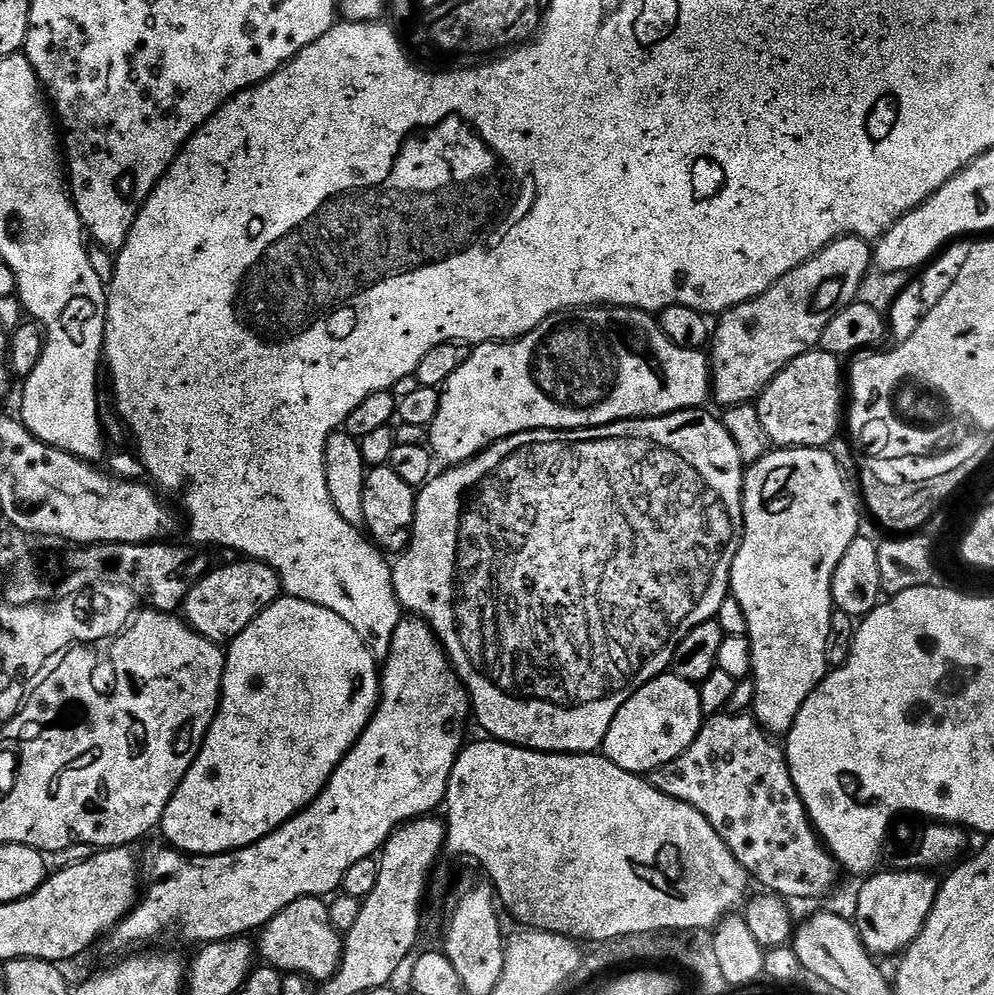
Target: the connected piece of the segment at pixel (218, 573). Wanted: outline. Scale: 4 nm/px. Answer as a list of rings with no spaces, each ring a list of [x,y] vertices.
[[[240,558],[237,561],[237,564],[228,564],[225,568],[213,567],[204,577],[195,581],[185,595],[183,619],[208,640],[230,642],[282,595],[279,572],[259,560]]]

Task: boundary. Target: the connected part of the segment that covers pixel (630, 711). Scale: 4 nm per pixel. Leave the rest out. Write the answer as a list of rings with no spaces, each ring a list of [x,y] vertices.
[[[674,674],[655,676],[646,682],[637,692],[623,704],[614,714],[614,722],[610,722],[610,730],[604,739],[603,755],[607,756],[614,766],[627,772],[651,774],[657,768],[666,766],[674,758],[678,758],[694,742],[694,738],[704,725],[706,714],[702,710],[700,689],[691,680],[683,680]]]

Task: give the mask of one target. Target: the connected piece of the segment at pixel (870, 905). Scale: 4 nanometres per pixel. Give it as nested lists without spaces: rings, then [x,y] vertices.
[[[880,870],[867,877],[856,896],[854,923],[862,942],[877,958],[903,953],[918,938],[936,901],[938,880],[927,871]]]

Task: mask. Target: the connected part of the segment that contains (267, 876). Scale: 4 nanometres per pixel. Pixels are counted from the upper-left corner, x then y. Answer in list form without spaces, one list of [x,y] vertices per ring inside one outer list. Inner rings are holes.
[[[415,614],[405,615],[399,622],[398,628],[394,630],[394,638],[390,642],[388,657],[382,661],[382,671],[380,674],[380,703],[376,705],[376,713],[372,715],[372,720],[366,726],[366,730],[358,738],[358,742],[342,758],[342,762],[334,770],[334,774],[328,779],[328,785],[320,791],[318,798],[313,804],[308,804],[296,816],[291,816],[282,826],[278,826],[268,836],[263,836],[258,842],[254,842],[245,848],[236,848],[233,852],[223,852],[217,856],[190,856],[187,852],[179,851],[171,846],[163,846],[152,857],[146,860],[146,887],[139,897],[138,903],[115,928],[112,929],[107,937],[108,944],[116,954],[124,954],[137,946],[148,946],[151,940],[156,940],[159,936],[164,936],[167,932],[177,932],[184,940],[189,940],[195,946],[213,944],[219,940],[235,940],[247,937],[248,932],[255,933],[263,929],[265,924],[269,924],[274,917],[282,910],[286,910],[288,904],[293,904],[296,900],[301,900],[307,896],[317,898],[328,898],[333,895],[343,885],[346,870],[354,866],[354,862],[362,862],[362,858],[376,856],[384,843],[391,838],[392,833],[402,824],[408,823],[421,816],[427,816],[437,811],[436,807],[445,803],[448,794],[448,783],[450,774],[454,770],[454,762],[460,757],[460,750],[465,743],[464,732],[460,727],[464,724],[464,719],[470,716],[470,701],[468,692],[464,689],[464,683],[456,674],[448,653],[445,652],[440,639],[434,634],[430,625],[421,620]]]

